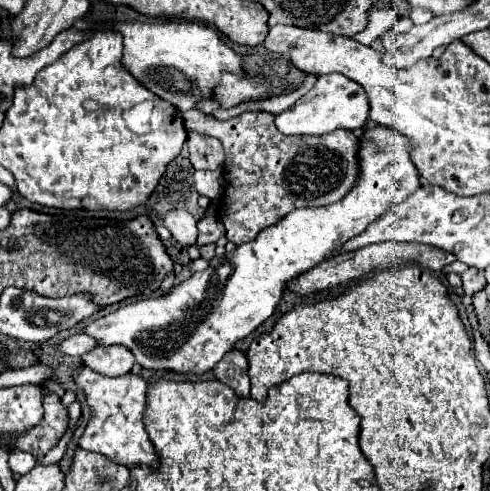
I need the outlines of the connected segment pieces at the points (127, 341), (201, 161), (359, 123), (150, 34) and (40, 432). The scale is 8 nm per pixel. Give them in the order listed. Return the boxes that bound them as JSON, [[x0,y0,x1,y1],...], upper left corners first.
[[84,126,420,374],[188,130,224,170],[276,74,368,134],[106,20,244,112],[10,388,68,460]]

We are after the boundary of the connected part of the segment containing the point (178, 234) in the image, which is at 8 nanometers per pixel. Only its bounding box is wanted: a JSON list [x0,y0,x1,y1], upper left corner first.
[164,210,198,248]

